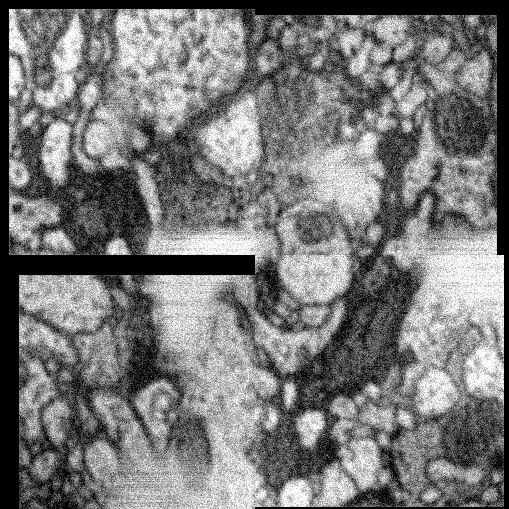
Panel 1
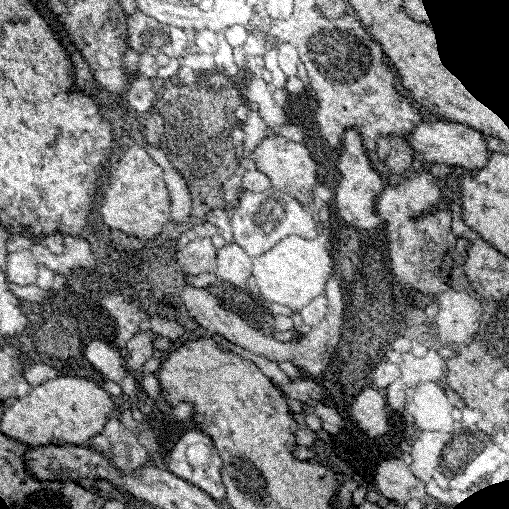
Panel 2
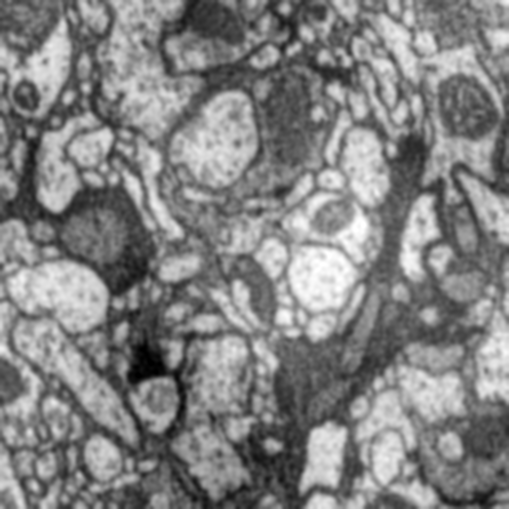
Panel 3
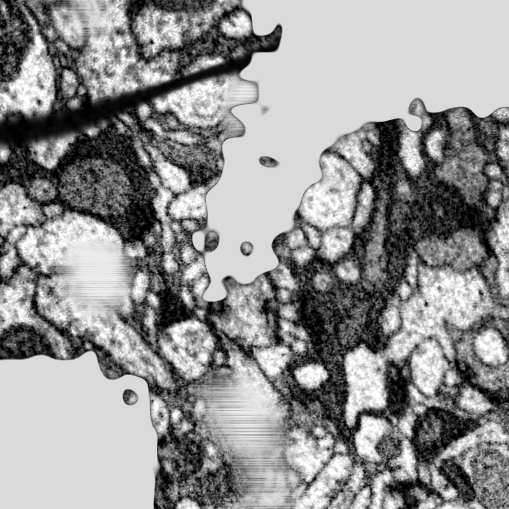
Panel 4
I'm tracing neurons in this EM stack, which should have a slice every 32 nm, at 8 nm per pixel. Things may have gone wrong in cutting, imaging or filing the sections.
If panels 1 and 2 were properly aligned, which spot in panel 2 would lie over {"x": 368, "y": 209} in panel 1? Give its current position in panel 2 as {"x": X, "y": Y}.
{"x": 304, "y": 173}

